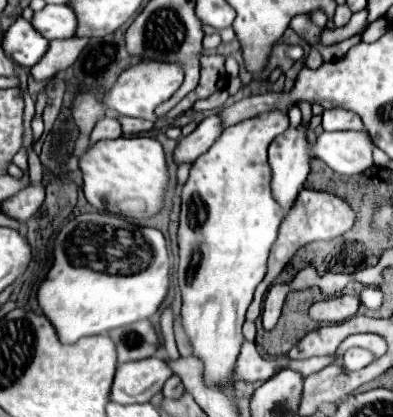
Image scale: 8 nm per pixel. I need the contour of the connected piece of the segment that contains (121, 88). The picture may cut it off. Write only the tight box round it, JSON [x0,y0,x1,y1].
[106,61,184,121]

